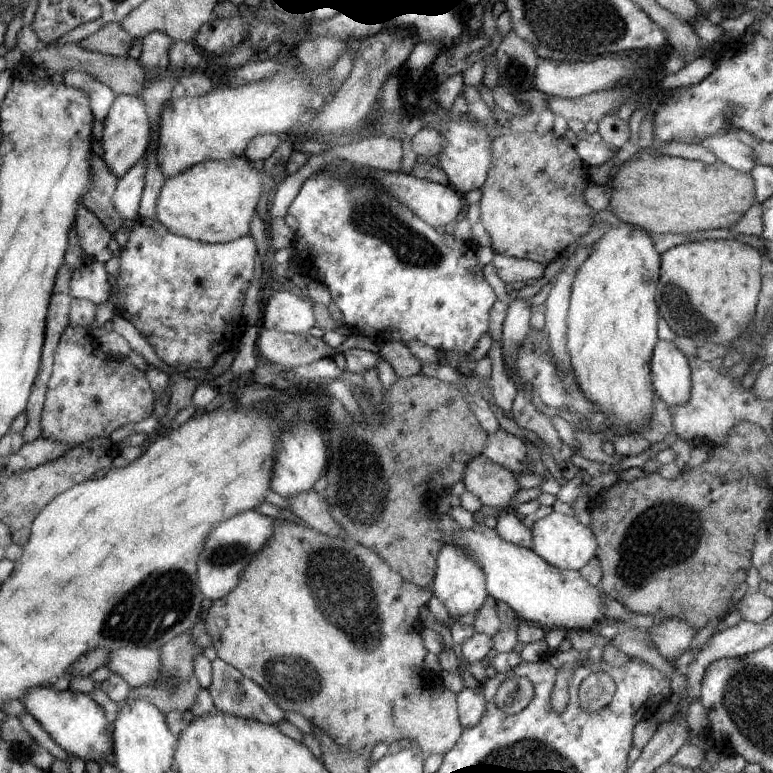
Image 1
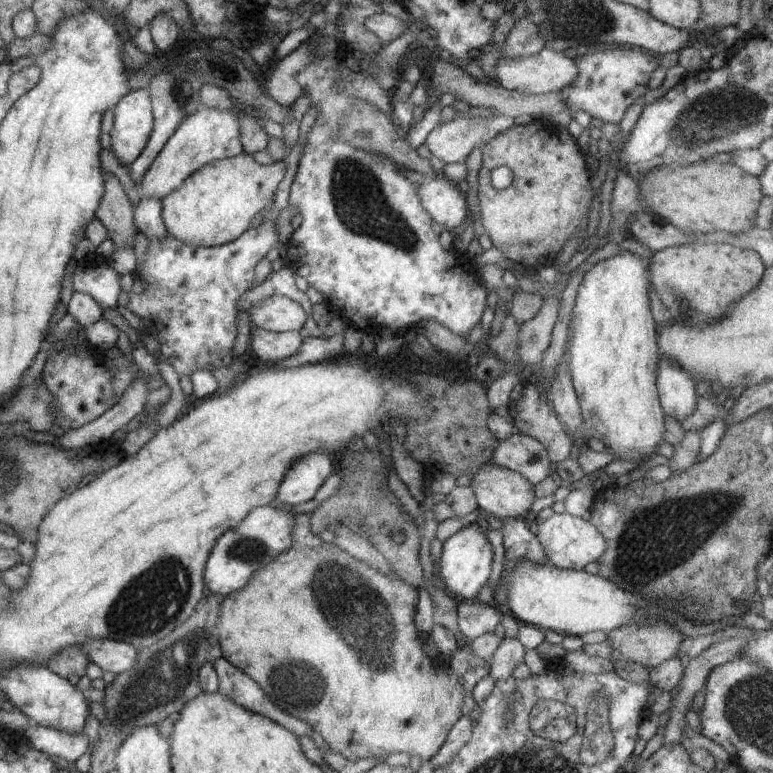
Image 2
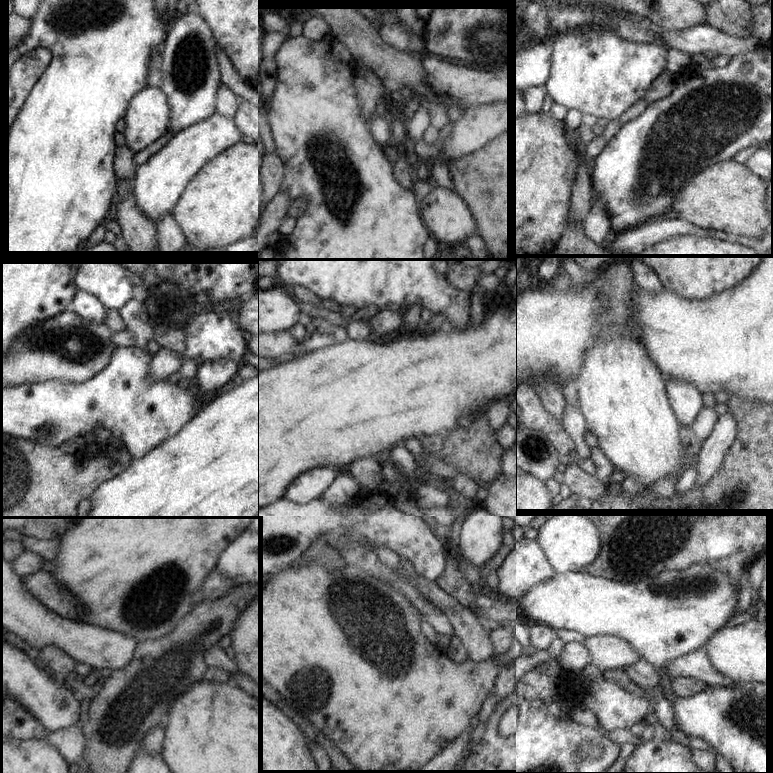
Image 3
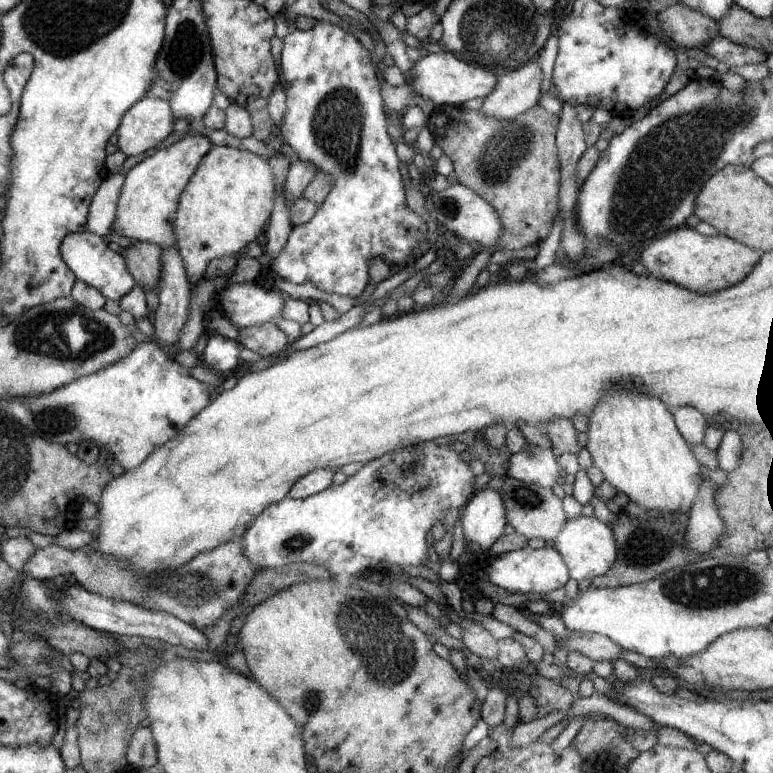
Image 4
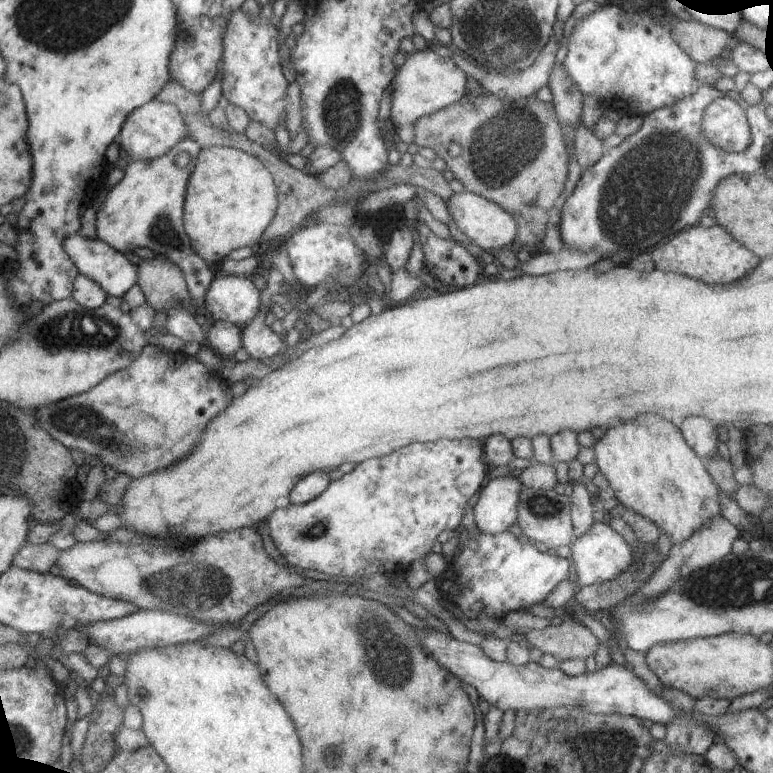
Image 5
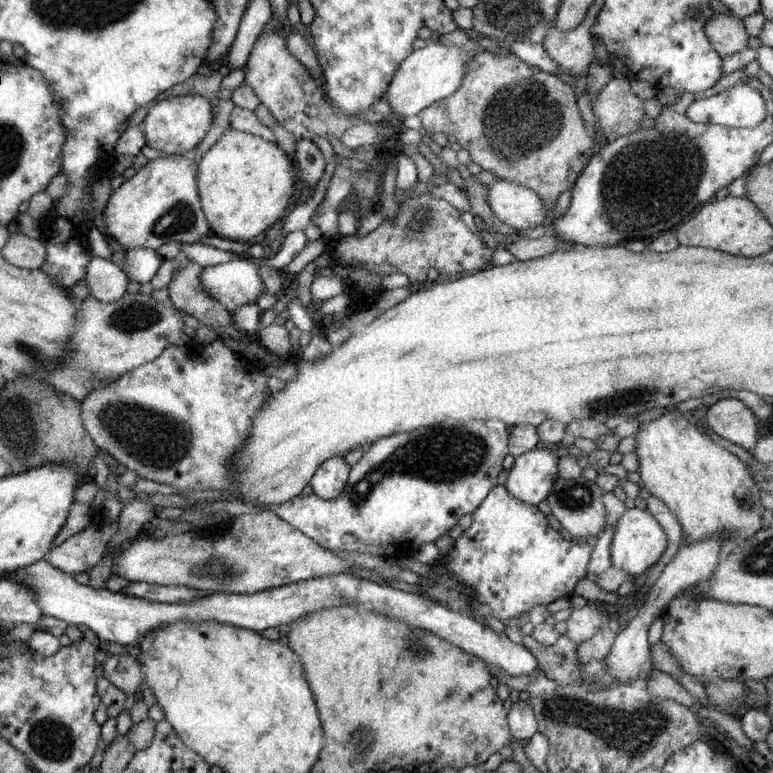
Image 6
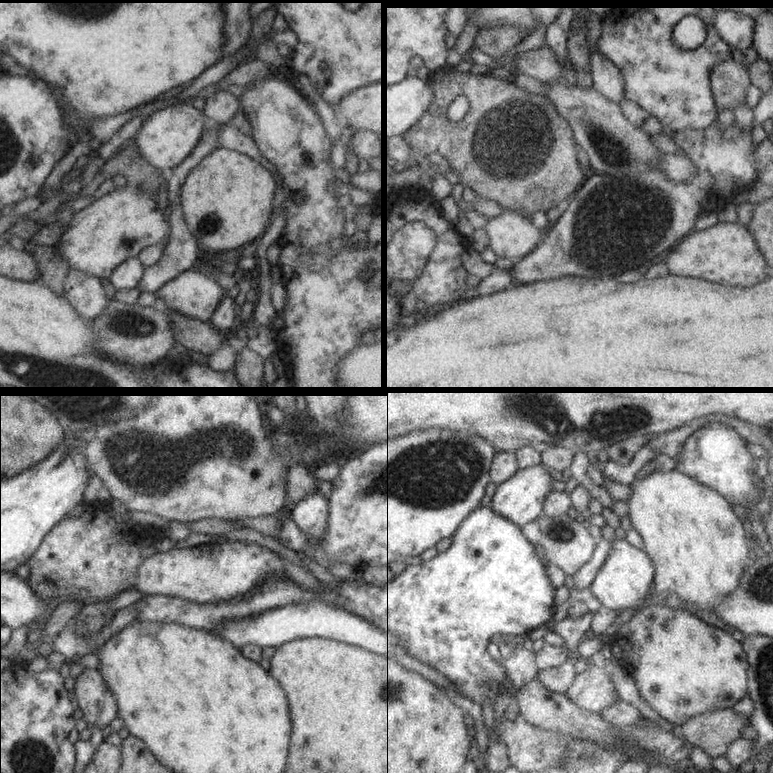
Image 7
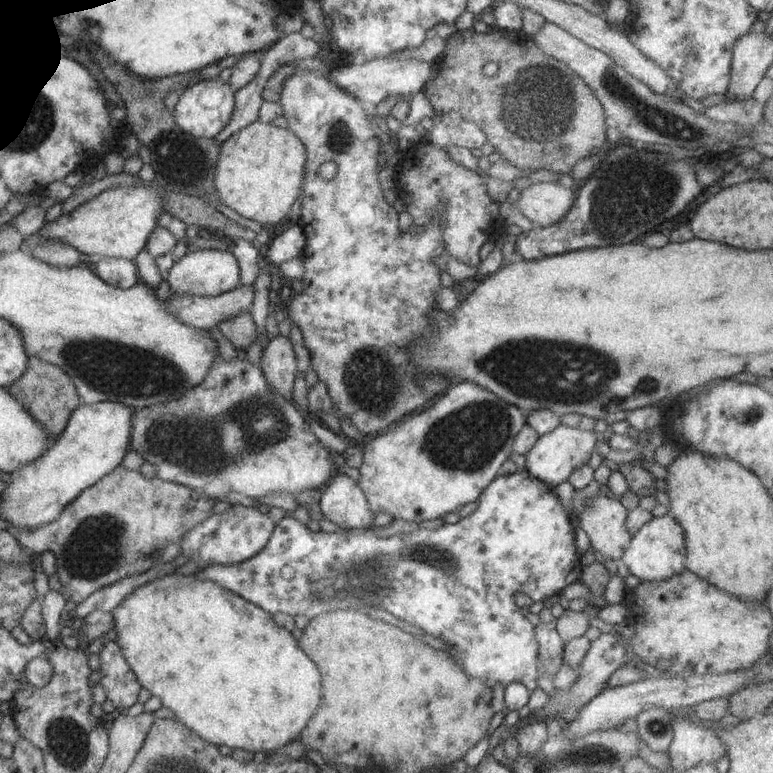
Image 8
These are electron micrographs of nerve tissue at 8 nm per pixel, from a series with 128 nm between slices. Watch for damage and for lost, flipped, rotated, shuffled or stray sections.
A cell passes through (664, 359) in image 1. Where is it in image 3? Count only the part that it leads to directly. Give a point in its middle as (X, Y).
(687, 400)

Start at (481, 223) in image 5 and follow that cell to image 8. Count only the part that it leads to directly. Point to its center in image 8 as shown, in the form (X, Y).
(545, 204)

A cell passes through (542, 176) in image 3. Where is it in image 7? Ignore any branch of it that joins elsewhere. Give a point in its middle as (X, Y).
(514, 148)

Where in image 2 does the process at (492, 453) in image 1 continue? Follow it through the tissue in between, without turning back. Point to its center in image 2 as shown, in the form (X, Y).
(524, 454)

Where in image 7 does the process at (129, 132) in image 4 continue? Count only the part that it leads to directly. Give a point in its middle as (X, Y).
(168, 138)

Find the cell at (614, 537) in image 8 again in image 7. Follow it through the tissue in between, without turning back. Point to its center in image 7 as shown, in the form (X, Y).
(567, 543)

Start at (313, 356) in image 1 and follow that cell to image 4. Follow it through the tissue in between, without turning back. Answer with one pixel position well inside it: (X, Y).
(266, 340)

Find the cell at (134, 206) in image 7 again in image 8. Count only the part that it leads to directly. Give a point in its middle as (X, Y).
(117, 224)

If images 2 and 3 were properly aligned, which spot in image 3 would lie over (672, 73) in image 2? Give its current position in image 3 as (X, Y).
(670, 69)

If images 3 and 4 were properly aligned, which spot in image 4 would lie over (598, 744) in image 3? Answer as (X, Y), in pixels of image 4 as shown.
(606, 746)

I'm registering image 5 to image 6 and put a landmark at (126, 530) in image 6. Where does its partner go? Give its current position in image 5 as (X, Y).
(103, 539)

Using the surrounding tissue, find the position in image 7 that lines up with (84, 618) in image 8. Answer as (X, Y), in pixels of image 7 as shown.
(57, 645)

